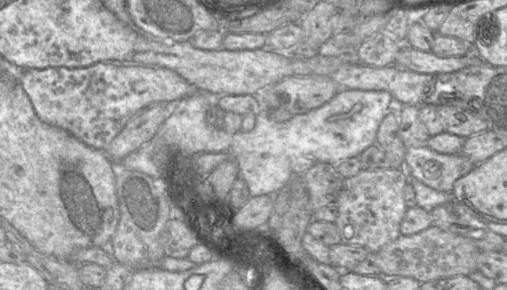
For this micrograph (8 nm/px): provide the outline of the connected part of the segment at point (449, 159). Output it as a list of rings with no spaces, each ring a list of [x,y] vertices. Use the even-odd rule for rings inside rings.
[[[426,144],[409,147],[405,153],[404,169],[410,179],[416,179],[440,192],[452,192],[455,181],[468,174],[475,166],[462,153],[439,153]]]

